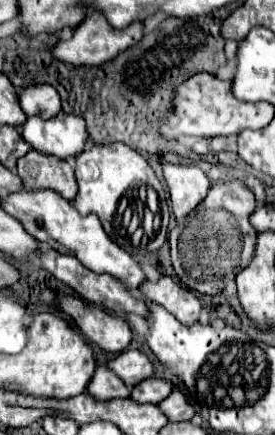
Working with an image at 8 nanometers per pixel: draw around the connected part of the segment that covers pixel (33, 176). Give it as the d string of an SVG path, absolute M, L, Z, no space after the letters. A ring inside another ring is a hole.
M34 149L28 151L22 159L18 159L18 175L24 181L24 189L30 191L52 189L68 201L74 201L78 193L72 167L62 159L40 155Z

